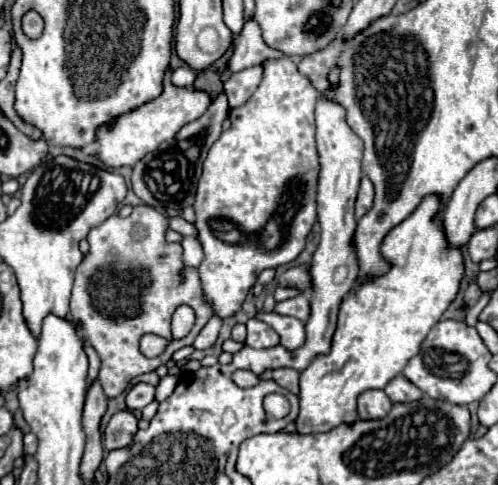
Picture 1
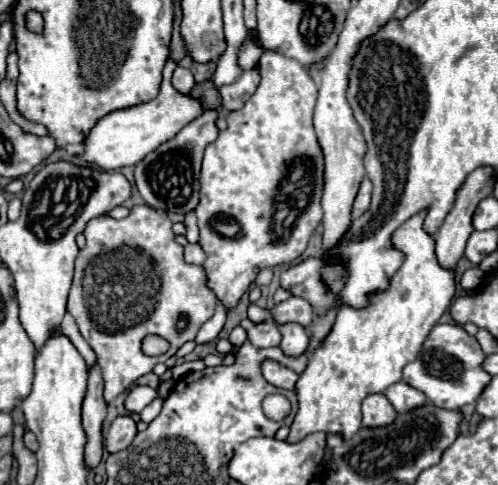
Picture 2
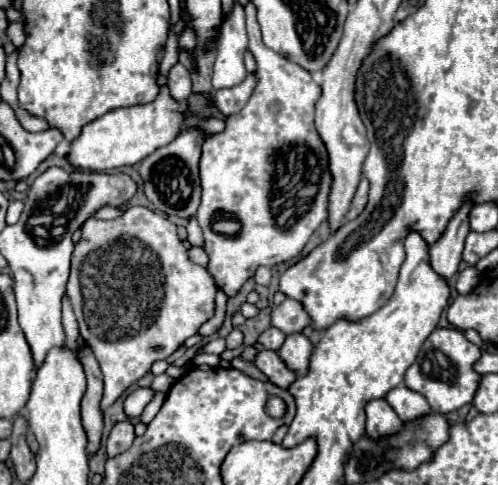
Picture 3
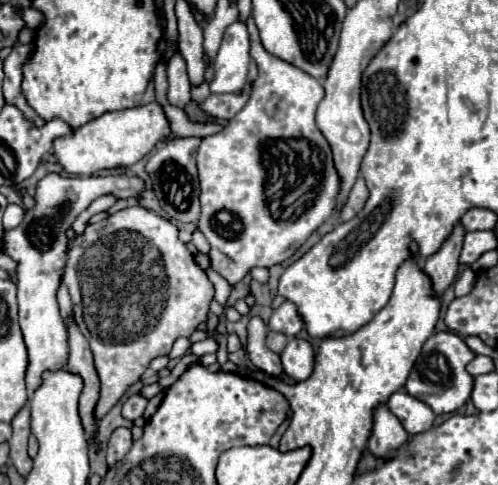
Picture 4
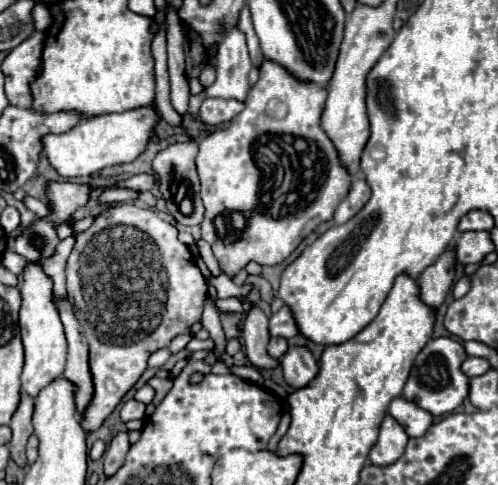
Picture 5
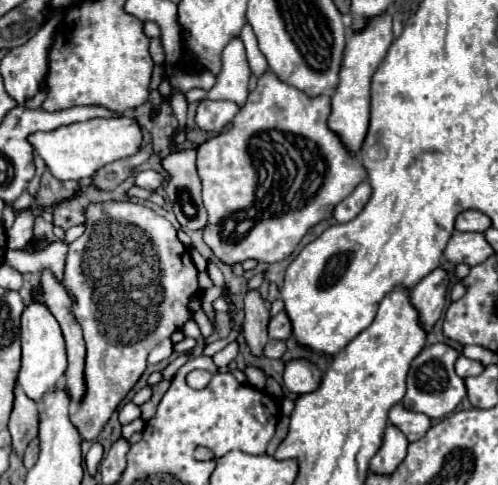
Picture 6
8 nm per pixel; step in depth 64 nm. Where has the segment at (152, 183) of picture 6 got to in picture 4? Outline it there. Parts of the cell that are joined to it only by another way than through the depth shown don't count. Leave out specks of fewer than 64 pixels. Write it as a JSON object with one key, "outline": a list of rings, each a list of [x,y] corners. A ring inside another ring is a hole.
{"outline":[[[48,174],[38,182],[36,188],[36,208],[26,210],[24,220],[18,228],[4,234],[4,254],[18,262],[18,306],[20,306],[20,328],[28,348],[28,368],[26,368],[26,388],[34,392],[42,384],[44,372],[60,370],[68,358],[68,334],[66,324],[60,316],[56,290],[64,274],[66,264],[66,230],[72,226],[74,218],[90,206],[98,196],[112,192],[116,198],[138,196],[144,188],[144,180],[138,176],[118,174],[106,178],[84,178],[84,176],[60,176]]]}

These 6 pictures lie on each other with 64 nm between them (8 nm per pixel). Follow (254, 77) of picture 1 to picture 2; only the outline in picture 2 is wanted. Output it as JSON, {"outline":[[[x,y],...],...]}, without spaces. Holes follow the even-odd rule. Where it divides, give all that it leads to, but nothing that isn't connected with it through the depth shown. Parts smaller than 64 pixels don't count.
{"outline":[[[246,70],[240,80],[236,80],[234,84],[228,84],[224,88],[220,88],[220,98],[222,98],[222,106],[232,112],[232,110],[240,110],[246,100],[252,96],[252,92],[256,92],[258,88],[258,82],[260,82],[260,74],[258,70]]]}

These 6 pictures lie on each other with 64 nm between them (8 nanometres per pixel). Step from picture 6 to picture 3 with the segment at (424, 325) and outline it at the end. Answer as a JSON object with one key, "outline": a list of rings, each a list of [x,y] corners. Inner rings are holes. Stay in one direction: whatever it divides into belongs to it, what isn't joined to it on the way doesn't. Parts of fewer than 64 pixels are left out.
{"outline":[[[466,202],[456,212],[456,216],[448,224],[446,232],[442,234],[442,238],[436,244],[432,244],[432,248],[430,248],[432,270],[438,276],[442,276],[444,280],[450,280],[458,272],[458,264],[462,260],[462,250],[464,250],[464,240],[466,240],[466,234],[470,232],[470,226],[468,226],[470,208],[472,208],[472,204]]]}

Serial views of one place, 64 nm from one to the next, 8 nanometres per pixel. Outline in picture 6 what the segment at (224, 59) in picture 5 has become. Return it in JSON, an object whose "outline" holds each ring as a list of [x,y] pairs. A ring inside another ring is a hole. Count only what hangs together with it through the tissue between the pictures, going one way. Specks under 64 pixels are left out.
{"outline":[[[234,38],[222,52],[222,72],[216,78],[216,86],[208,92],[210,100],[230,100],[238,106],[246,104],[248,98],[250,68],[244,56],[244,44]]]}

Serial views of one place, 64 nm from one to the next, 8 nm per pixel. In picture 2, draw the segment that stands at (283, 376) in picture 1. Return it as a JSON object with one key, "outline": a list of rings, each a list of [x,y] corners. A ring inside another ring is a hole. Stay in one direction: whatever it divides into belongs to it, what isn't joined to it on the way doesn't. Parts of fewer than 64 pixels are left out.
{"outline":[[[264,360],[262,362],[262,376],[270,384],[274,384],[278,388],[286,388],[286,390],[294,390],[294,384],[298,380],[298,374],[294,370],[286,368],[286,366],[282,366],[274,360]]]}

